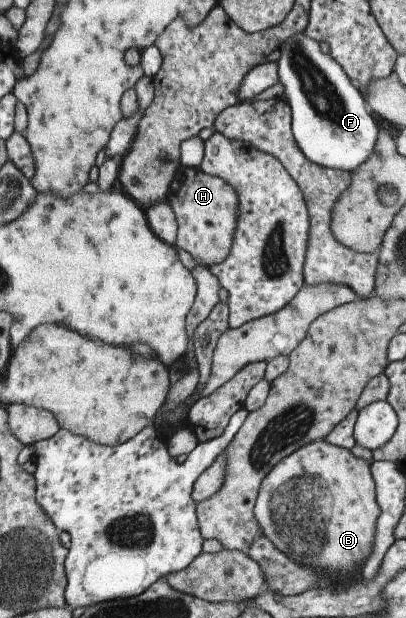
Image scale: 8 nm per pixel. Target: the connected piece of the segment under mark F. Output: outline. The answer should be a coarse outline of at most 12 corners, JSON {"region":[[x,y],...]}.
{"region":[[305,32],[279,47],[292,134],[349,173],[378,127],[345,70]]}

